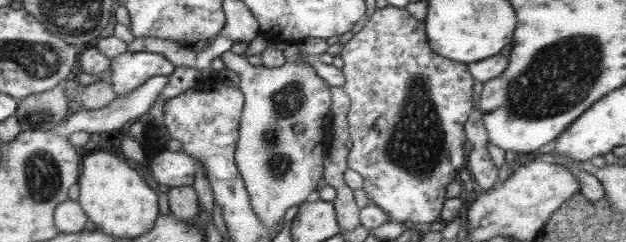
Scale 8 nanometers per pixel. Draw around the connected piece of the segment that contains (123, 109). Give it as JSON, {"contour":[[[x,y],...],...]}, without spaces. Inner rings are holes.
{"contour":[[[155,76],[149,78],[141,88],[129,92],[127,96],[116,98],[113,102],[110,102],[107,106],[104,106],[99,110],[90,111],[81,108],[81,111],[77,111],[76,113],[72,111],[71,116],[67,118],[67,121],[62,121],[55,128],[51,128],[47,131],[67,137],[77,131],[85,131],[91,134],[97,132],[100,134],[101,132],[119,130],[119,128],[125,126],[125,122],[129,122],[129,120],[133,120],[133,118],[140,118],[143,114],[147,114],[148,110],[153,106],[153,103],[161,97],[161,91],[165,89],[167,83],[169,83],[169,77]]]}

